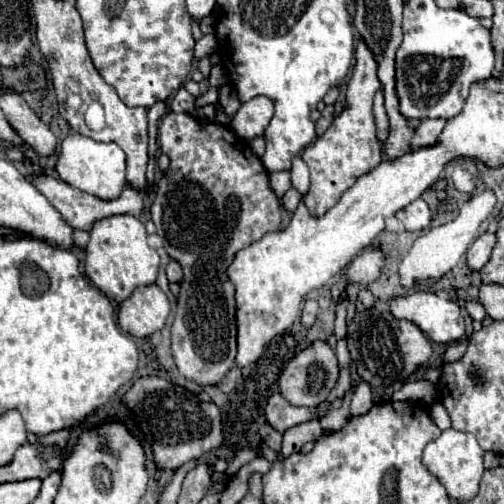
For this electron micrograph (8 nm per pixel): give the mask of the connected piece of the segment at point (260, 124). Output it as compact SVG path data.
M252 98L238 108L238 112L232 116L230 126L240 138L250 142L252 138L264 134L268 122L272 120L272 110L274 106L268 98Z

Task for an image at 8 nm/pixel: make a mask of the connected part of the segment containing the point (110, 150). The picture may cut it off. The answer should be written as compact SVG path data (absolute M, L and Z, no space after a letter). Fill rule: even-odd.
M68 134L60 146L60 154L58 154L58 162L56 162L56 172L60 176L60 180L64 180L66 184L88 192L92 196L98 196L100 200L116 200L120 196L120 192L126 186L126 156L122 152L122 148L114 142L104 144L104 142L94 142L88 136L82 134Z

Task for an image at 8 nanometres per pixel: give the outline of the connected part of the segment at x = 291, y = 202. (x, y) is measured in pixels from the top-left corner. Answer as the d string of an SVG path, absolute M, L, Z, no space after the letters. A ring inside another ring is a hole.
M290 188L290 190L282 196L282 204L284 204L286 210L294 210L294 208L298 206L298 202L300 202L300 192L298 192L296 188Z

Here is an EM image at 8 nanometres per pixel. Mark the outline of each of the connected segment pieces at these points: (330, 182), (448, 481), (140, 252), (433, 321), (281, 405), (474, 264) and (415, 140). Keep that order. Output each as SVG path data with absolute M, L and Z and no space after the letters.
M360 40L356 46L356 66L348 82L348 98L344 112L338 118L334 118L332 126L324 132L324 136L318 138L312 146L308 146L302 154L302 160L310 168L310 190L304 196L304 204L308 206L312 216L324 216L326 210L330 210L360 176L364 176L380 164L382 146L376 138L372 114L372 100L380 86L382 84L378 80L378 62L370 46L364 40Z
M448 428L424 448L422 462L442 482L450 498L456 498L458 502L468 502L478 494L480 488L480 478L484 474L482 458L484 458L484 450L480 448L474 434Z
M120 214L94 222L90 230L90 242L86 246L84 272L90 282L100 288L110 300L122 302L132 294L136 286L152 284L158 274L158 264L158 252L148 246L146 228L136 216Z
M414 292L404 298L392 298L388 304L396 318L414 322L432 342L454 344L466 334L460 306L440 294Z
M272 394L266 404L266 422L278 430L286 432L288 428L312 420L314 414L310 408L294 408L280 394Z
M490 232L480 234L468 250L468 266L472 270L480 270L488 262L494 244L496 244L496 234L490 234Z
M424 118L420 120L418 128L414 130L414 136L412 136L412 148L420 148L420 146L432 146L432 142L436 142L436 138L440 136L442 128L444 128L446 120L430 120L430 118Z

